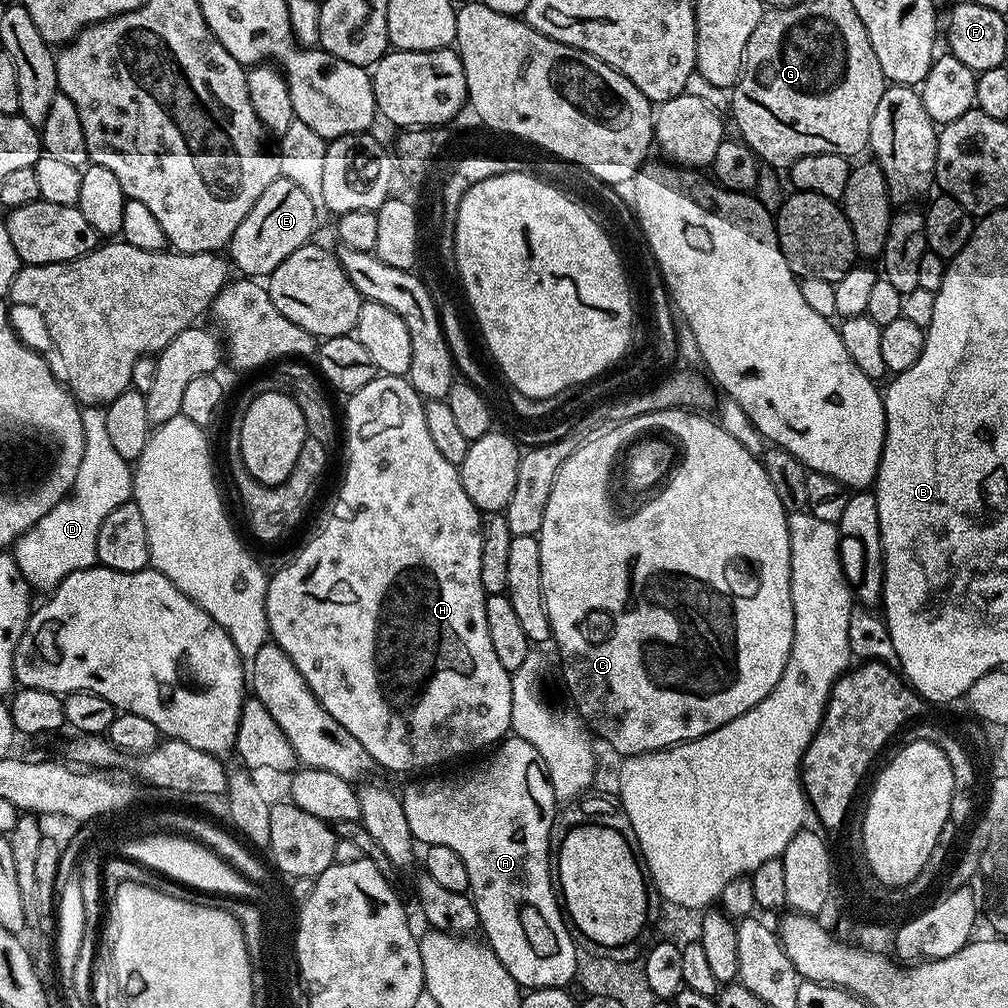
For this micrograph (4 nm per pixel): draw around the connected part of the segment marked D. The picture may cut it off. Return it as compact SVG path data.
M100 406L85 407L83 411L81 411L80 417L82 418L82 430L86 438L86 450L82 458L82 466L78 466L78 478L74 478L72 489L62 498L62 502L58 502L58 506L54 506L54 510L50 510L50 514L46 514L46 518L38 518L38 522L34 526L30 526L30 530L26 530L26 534L18 537L14 545L14 557L18 569L22 572L22 576L26 582L36 590L38 590L38 588L51 590L56 588L70 574L74 574L83 568L97 567L96 551L98 550L98 530L102 530L102 522L106 522L106 517L110 515L113 510L118 510L118 506L122 506L132 500L132 474L134 468L130 461L122 458L122 454L118 454L118 450L110 442L110 434L106 431L106 414L104 413L104 408Z

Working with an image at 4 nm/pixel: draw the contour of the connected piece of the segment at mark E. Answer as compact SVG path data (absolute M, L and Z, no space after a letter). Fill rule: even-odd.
M283 178L270 182L262 198L254 202L250 214L242 218L238 230L234 230L232 241L226 252L237 273L248 278L267 278L272 275L294 250L304 247L313 239L312 231L316 228L318 209L309 196L295 182ZM232 255L232 256L231 256ZM236 263L236 264L235 264ZM261 276L261 277L260 277Z

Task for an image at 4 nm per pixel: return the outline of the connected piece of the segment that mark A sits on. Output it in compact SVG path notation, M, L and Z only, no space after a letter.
M512 734L501 740L492 754L493 756L488 760L488 765L481 772L474 773L469 780L458 781L449 792L448 784L444 780L420 780L417 784L410 785L405 792L402 792L406 822L410 822L413 840L424 846L430 844L450 846L450 850L454 850L462 858L463 865L466 866L466 871L469 874L470 899L480 919L480 928L485 936L483 936L483 939L495 956L500 959L502 966L506 966L506 970L510 970L510 974L515 978L517 984L528 990L534 988L563 988L575 981L578 953L576 953L576 944L572 941L573 933L570 931L569 921L562 911L562 904L558 899L557 889L554 887L554 864L548 855L550 826L554 822L558 811L558 801L554 790L551 788L551 782L548 781L548 775L545 772L543 762L540 760L539 752L530 742L526 742Z

